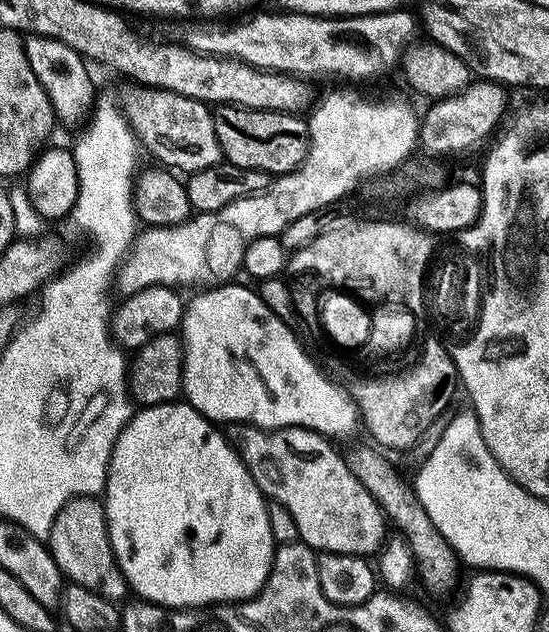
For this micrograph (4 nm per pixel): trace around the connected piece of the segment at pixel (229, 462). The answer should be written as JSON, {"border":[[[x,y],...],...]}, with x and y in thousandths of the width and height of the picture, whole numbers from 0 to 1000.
{"border":[[[344,636],[293,639],[282,646],[260,644],[259,653],[246,657],[219,687],[215,704],[208,709],[208,723],[200,726],[200,745],[193,756],[189,796],[193,799],[193,824],[200,834],[200,856],[208,872],[208,884],[215,889],[230,918],[237,922],[237,935],[253,951],[268,956],[293,956],[299,962],[337,965],[342,962],[381,962],[406,956],[432,956],[463,948],[475,940],[488,915],[499,900],[499,875],[503,862],[492,824],[494,799],[466,769],[459,750],[448,742],[439,722],[426,714],[417,695],[404,690],[395,676],[375,660],[366,658]]]}

